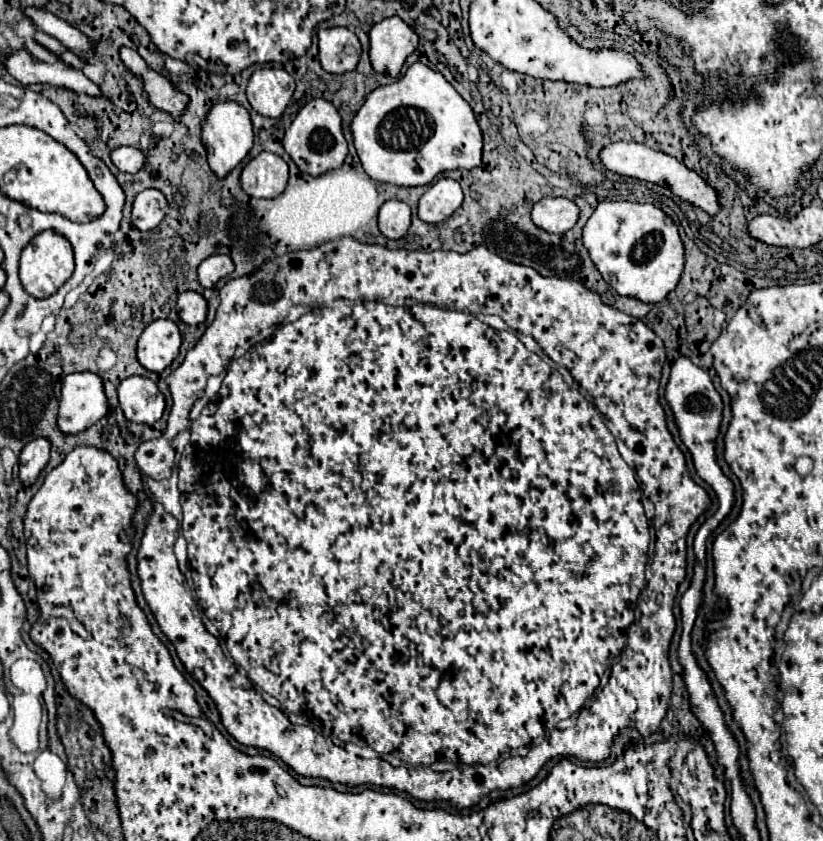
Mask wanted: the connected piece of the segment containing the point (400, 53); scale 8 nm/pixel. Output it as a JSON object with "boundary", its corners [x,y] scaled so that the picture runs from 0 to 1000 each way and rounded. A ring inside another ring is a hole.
{"boundary":[[[484,19],[467,21],[450,36],[450,76],[457,86],[484,90],[491,71],[505,59],[508,43]]]}

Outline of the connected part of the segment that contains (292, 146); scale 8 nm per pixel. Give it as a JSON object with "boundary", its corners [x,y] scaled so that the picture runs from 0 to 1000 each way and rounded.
{"boundary":[[[391,117],[374,121],[360,136],[352,152],[345,159],[343,171],[345,171],[345,178],[350,181],[350,185],[357,190],[357,195],[365,200],[365,205],[377,207],[377,209],[389,209],[399,202],[413,200],[420,183],[423,183],[423,171],[420,171],[418,159],[416,159],[413,136],[401,121],[396,121]]]}

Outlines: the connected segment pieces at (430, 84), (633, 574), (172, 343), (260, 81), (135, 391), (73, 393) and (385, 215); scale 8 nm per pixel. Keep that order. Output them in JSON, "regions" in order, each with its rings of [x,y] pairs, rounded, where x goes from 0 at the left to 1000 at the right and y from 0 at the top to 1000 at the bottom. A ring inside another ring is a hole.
{"regions":[[[[513,74],[501,76],[493,88],[479,100],[459,102],[457,107],[452,107],[440,128],[430,136],[425,155],[430,162],[435,188],[445,207],[457,216],[479,221],[515,221],[522,219],[535,205],[557,200],[574,202],[586,195],[586,157],[571,124],[561,119],[561,114],[535,86],[522,83]]],[[[411,283],[411,285],[403,285],[403,288],[396,288],[396,290],[389,290],[389,293],[384,293],[384,295],[377,295],[377,297],[365,297],[365,300],[355,300],[355,302],[348,302],[348,304],[343,304],[343,307],[333,307],[333,314],[335,314],[335,316],[338,316],[338,319],[335,319],[335,321],[326,321],[326,319],[313,319],[313,321],[311,321],[311,323],[306,323],[306,326],[301,326],[301,328],[294,328],[294,331],[284,331],[284,333],[279,333],[279,335],[277,335],[277,338],[275,338],[275,340],[272,340],[272,342],[270,342],[270,345],[267,345],[267,364],[265,364],[265,371],[262,371],[262,378],[260,378],[260,383],[258,383],[258,385],[255,385],[255,388],[253,388],[253,390],[250,390],[250,395],[248,395],[248,397],[245,397],[245,402],[243,402],[243,404],[241,404],[241,407],[238,407],[238,411],[236,411],[236,414],[231,414],[231,416],[228,416],[228,421],[226,421],[226,426],[224,426],[224,430],[221,430],[221,433],[219,433],[219,438],[214,438],[214,440],[211,440],[211,442],[207,442],[207,445],[204,445],[204,449],[202,449],[202,454],[204,454],[204,459],[207,459],[207,468],[209,468],[209,478],[211,478],[211,480],[209,480],[209,488],[207,488],[207,495],[204,495],[204,509],[202,509],[202,514],[199,514],[199,516],[197,516],[197,518],[194,518],[194,521],[190,521],[190,523],[180,523],[180,526],[173,526],[173,528],[170,528],[170,533],[168,533],[168,535],[165,535],[165,540],[163,540],[163,545],[165,545],[165,554],[168,554],[168,559],[170,559],[170,564],[175,564],[175,566],[180,566],[180,568],[207,568],[207,561],[209,561],[209,554],[211,554],[211,540],[214,540],[214,537],[211,537],[211,533],[209,533],[209,528],[207,528],[207,523],[209,523],[209,521],[211,521],[211,518],[214,518],[214,516],[216,516],[216,514],[221,514],[221,511],[226,511],[226,509],[228,509],[228,488],[231,488],[231,485],[233,485],[233,480],[236,480],[236,478],[238,478],[238,476],[241,476],[241,473],[243,473],[243,466],[248,466],[248,459],[250,459],[250,452],[253,452],[253,449],[255,449],[255,447],[260,447],[260,445],[262,445],[262,442],[270,442],[270,440],[275,440],[275,449],[272,449],[272,454],[270,454],[270,464],[265,464],[265,473],[262,473],[262,476],[258,476],[258,478],[255,478],[255,480],[253,480],[253,483],[250,483],[250,485],[248,485],[248,488],[245,488],[245,492],[243,492],[243,495],[241,495],[241,499],[236,499],[236,502],[233,502],[233,507],[231,507],[231,514],[233,514],[233,518],[231,518],[231,528],[228,528],[228,530],[226,530],[226,535],[224,535],[224,540],[221,540],[221,545],[219,545],[219,549],[216,549],[216,564],[219,564],[219,576],[216,576],[216,578],[219,578],[219,599],[221,599],[221,623],[216,623],[216,621],[214,621],[214,618],[211,618],[211,616],[209,616],[209,614],[204,614],[204,610],[203,610],[203,609],[200,609],[200,608],[199,608],[199,604],[198,604],[198,603],[197,603],[197,602],[196,602],[196,600],[194,600],[194,599],[190,599],[190,597],[186,597],[186,606],[185,606],[185,611],[182,611],[182,614],[180,614],[180,621],[177,621],[177,630],[175,630],[175,637],[173,637],[173,644],[170,644],[170,654],[168,654],[168,659],[165,659],[165,666],[168,666],[168,687],[170,687],[170,697],[173,697],[173,706],[175,706],[175,711],[177,711],[177,716],[180,716],[180,721],[182,721],[182,725],[185,725],[185,730],[187,730],[187,735],[190,735],[190,740],[192,740],[192,744],[194,744],[194,749],[197,749],[197,751],[199,751],[199,754],[202,754],[202,759],[204,759],[204,761],[207,761],[207,763],[209,763],[209,766],[211,766],[211,771],[214,771],[214,778],[216,778],[216,782],[219,782],[219,785],[221,785],[221,790],[224,790],[224,792],[226,792],[226,797],[236,797],[236,794],[245,794],[245,797],[248,797],[248,801],[250,801],[250,806],[248,806],[248,809],[245,809],[245,818],[248,818],[248,820],[250,820],[250,823],[253,823],[253,825],[255,825],[255,830],[258,830],[258,832],[260,832],[260,837],[262,837],[262,842],[265,842],[265,847],[267,847],[267,856],[270,856],[270,861],[272,861],[272,866],[275,866],[275,868],[277,868],[277,873],[279,873],[279,875],[282,875],[282,878],[287,878],[287,882],[292,882],[292,885],[296,885],[296,887],[306,887],[306,889],[316,889],[316,892],[326,892],[326,894],[330,894],[330,897],[335,897],[335,899],[338,899],[338,901],[343,901],[343,904],[345,904],[345,908],[350,908],[350,911],[352,911],[352,913],[355,913],[355,916],[357,916],[357,918],[360,918],[360,920],[367,920],[367,923],[372,923],[372,925],[394,925],[394,927],[401,927],[401,930],[413,930],[413,932],[420,932],[420,935],[437,935],[437,932],[454,932],[454,935],[469,935],[469,937],[479,937],[479,939],[484,939],[484,942],[493,942],[493,944],[498,944],[498,946],[501,946],[501,949],[505,949],[505,951],[513,951],[513,954],[527,954],[527,951],[539,951],[539,954],[547,954],[547,956],[552,956],[552,958],[554,958],[554,961],[557,961],[557,963],[561,963],[561,961],[571,961],[571,958],[576,958],[576,956],[581,956],[581,954],[583,954],[583,951],[586,951],[586,949],[588,949],[588,946],[591,946],[591,944],[595,944],[595,942],[598,942],[598,939],[622,939],[622,937],[629,937],[629,935],[634,935],[634,932],[637,932],[637,930],[642,930],[642,927],[646,927],[646,925],[649,925],[649,923],[651,923],[651,920],[654,920],[654,918],[656,918],[656,913],[659,913],[659,911],[661,911],[661,908],[663,908],[663,906],[666,906],[666,901],[673,901],[673,899],[697,899],[697,901],[705,901],[705,904],[714,904],[714,906],[731,906],[731,904],[736,904],[736,901],[739,901],[739,899],[741,899],[741,889],[744,889],[744,885],[746,885],[746,880],[748,880],[748,875],[751,875],[751,870],[753,870],[753,868],[756,868],[756,866],[773,866],[773,868],[775,868],[775,870],[778,870],[778,873],[780,873],[780,875],[787,875],[787,873],[792,873],[792,870],[797,870],[797,868],[800,868],[800,863],[802,863],[802,859],[804,859],[804,856],[807,856],[807,851],[809,851],[809,844],[812,844],[812,832],[814,832],[814,823],[817,823],[817,797],[814,797],[814,790],[812,790],[812,768],[814,768],[814,761],[817,761],[817,754],[819,754],[819,744],[821,744],[821,742],[819,742],[819,730],[817,730],[817,718],[819,718],[819,709],[821,709],[821,699],[824,699],[824,694],[826,694],[826,692],[829,692],[829,690],[831,690],[831,685],[834,685],[834,635],[836,635],[836,628],[838,628],[838,625],[841,625],[841,621],[843,621],[843,618],[846,618],[846,616],[848,616],[848,614],[851,614],[851,611],[855,611],[855,606],[858,606],[858,604],[860,604],[860,599],[863,599],[863,592],[860,592],[860,587],[858,587],[858,583],[855,583],[855,580],[851,580],[851,578],[846,578],[846,576],[843,576],[843,571],[841,571],[841,568],[838,568],[838,566],[836,566],[836,559],[834,559],[834,547],[831,547],[831,540],[829,540],[829,537],[826,537],[826,533],[824,533],[824,530],[821,530],[821,526],[819,526],[819,523],[817,523],[817,518],[814,518],[814,514],[812,514],[812,509],[809,509],[809,497],[807,497],[807,488],[804,488],[804,483],[802,483],[802,480],[800,480],[800,457],[802,457],[802,440],[804,440],[804,433],[807,433],[807,428],[809,428],[809,421],[807,421],[807,407],[804,407],[804,404],[802,404],[802,402],[800,402],[800,400],[797,400],[797,397],[795,397],[795,395],[792,395],[792,392],[790,392],[790,390],[787,390],[787,388],[785,388],[785,385],[780,385],[780,383],[778,383],[778,380],[770,380],[770,378],[768,378],[768,376],[761,376],[761,373],[758,373],[758,371],[751,371],[751,369],[748,369],[748,366],[741,366],[741,364],[736,364],[736,361],[731,361],[731,357],[729,357],[729,352],[727,352],[727,350],[722,350],[722,347],[717,347],[717,345],[714,345],[714,342],[710,342],[710,340],[707,340],[707,338],[702,338],[702,335],[700,335],[700,333],[683,333],[683,331],[661,331],[661,328],[654,328],[654,323],[649,323],[649,319],[639,319],[639,316],[632,316],[632,314],[620,314],[620,312],[615,312],[615,309],[610,309],[610,307],[608,307],[608,304],[603,304],[603,302],[598,302],[598,300],[595,300],[595,297],[593,297],[593,295],[588,295],[588,293],[581,293],[581,295],[576,295],[576,297],[571,297],[571,300],[569,300],[569,302],[557,302],[557,300],[539,300],[539,297],[527,297],[527,300],[515,300],[515,297],[503,297],[503,300],[498,300],[498,297],[471,297],[471,295],[467,295],[467,293],[457,293],[457,290],[440,290],[440,288],[435,288],[435,285],[430,285],[430,283]],[[581,371],[583,371],[583,373],[605,373],[605,376],[608,376],[608,378],[610,378],[610,380],[612,380],[612,383],[615,383],[615,385],[617,385],[617,388],[620,388],[620,390],[625,390],[625,392],[627,392],[627,395],[632,395],[632,397],[637,397],[637,398],[639,398],[639,400],[646,400],[646,402],[649,402],[649,404],[651,404],[651,407],[654,407],[654,409],[656,409],[656,414],[659,414],[659,416],[661,416],[661,421],[663,421],[663,423],[666,423],[666,426],[671,426],[671,428],[673,428],[673,430],[676,430],[676,433],[680,433],[680,435],[685,435],[685,438],[690,438],[690,442],[693,442],[693,445],[694,445],[694,447],[695,447],[695,449],[696,449],[696,451],[697,451],[697,452],[699,452],[699,453],[700,453],[700,454],[701,454],[701,455],[702,455],[702,457],[704,457],[704,459],[705,459],[705,460],[707,460],[707,461],[710,461],[710,463],[712,463],[712,464],[714,464],[714,468],[717,468],[717,471],[719,471],[719,476],[722,476],[722,480],[724,480],[724,484],[723,484],[723,483],[722,483],[722,482],[721,482],[721,480],[718,480],[718,479],[717,479],[717,478],[714,478],[714,476],[712,476],[712,473],[710,473],[710,471],[708,471],[708,470],[707,470],[707,468],[705,468],[705,464],[702,464],[702,461],[700,461],[700,459],[693,459],[693,457],[688,457],[688,454],[685,454],[685,452],[683,452],[683,445],[680,445],[680,442],[678,442],[678,440],[673,440],[673,438],[671,438],[671,435],[668,435],[668,433],[663,433],[663,430],[661,430],[661,428],[659,428],[659,426],[656,426],[656,423],[654,423],[654,421],[649,421],[649,419],[644,419],[644,416],[639,416],[639,414],[637,414],[637,409],[634,409],[634,407],[632,407],[632,404],[629,404],[629,402],[627,402],[627,400],[625,400],[625,397],[620,397],[620,395],[605,395],[605,392],[600,392],[600,390],[595,390],[595,388],[591,388],[591,385],[588,385],[588,383],[583,383],[583,380],[581,380],[581,378],[578,378],[578,376],[574,376],[574,373],[581,373]],[[289,409],[309,409],[309,414],[304,414],[304,419],[296,419],[296,423],[292,423],[292,426],[284,426],[284,416],[287,416],[287,411],[289,411]],[[778,573],[780,573],[780,585],[783,585],[783,587],[785,587],[785,590],[787,590],[787,592],[790,592],[790,595],[789,595],[789,593],[787,593],[787,592],[786,592],[786,591],[781,591],[781,592],[778,592]],[[219,625],[221,625],[221,637],[224,637],[224,640],[226,640],[226,644],[228,644],[228,668],[231,668],[231,680],[233,680],[233,690],[236,690],[236,699],[238,699],[238,709],[241,709],[241,716],[243,716],[243,721],[245,721],[245,725],[248,725],[248,730],[250,730],[250,732],[253,732],[253,735],[255,735],[255,740],[258,740],[258,742],[260,742],[260,744],[262,744],[262,747],[265,747],[265,751],[267,751],[267,759],[270,759],[270,763],[272,763],[272,768],[275,768],[275,771],[277,771],[277,775],[279,775],[279,780],[282,780],[282,785],[284,785],[284,787],[282,787],[282,785],[277,785],[277,782],[275,782],[275,778],[272,778],[272,775],[270,775],[270,771],[267,771],[267,763],[265,763],[265,759],[260,759],[260,756],[258,756],[258,754],[255,754],[255,751],[253,751],[253,749],[250,749],[250,747],[248,747],[248,742],[245,742],[245,728],[243,728],[243,723],[241,723],[241,718],[238,718],[238,713],[236,713],[236,711],[233,711],[233,702],[231,702],[231,699],[228,699],[228,692],[226,692],[226,687],[224,687],[224,683],[221,683],[221,680],[219,680],[219,675],[216,675],[216,668],[214,668],[214,661],[211,661],[211,654],[209,654],[209,649],[211,649],[211,644],[214,644],[214,640],[216,640],[216,628],[219,628]],[[780,699],[783,699],[783,702],[781,702],[781,703],[780,703],[780,709],[779,709],[779,712],[783,712],[783,713],[778,713],[778,715],[776,715],[776,718],[775,718],[775,721],[776,721],[776,724],[778,724],[778,727],[779,727],[779,734],[778,734],[778,737],[775,737],[775,740],[773,740],[773,742],[768,742],[768,737],[770,737],[770,721],[773,721],[773,713],[775,713],[775,709],[778,709],[778,702],[780,702]],[[751,775],[753,775],[753,785],[751,785],[751,787],[748,787],[748,790],[746,790],[746,792],[744,792],[744,799],[741,799],[741,809],[739,809],[739,813],[736,813],[736,816],[734,816],[734,818],[729,818],[729,806],[731,806],[731,804],[734,804],[734,799],[736,799],[736,792],[741,792],[741,785],[746,785],[746,780],[751,780]],[[309,785],[328,785],[328,790],[318,790],[318,794],[328,794],[328,813],[333,813],[333,818],[323,818],[323,825],[328,825],[328,828],[333,828],[333,830],[335,830],[335,832],[340,832],[340,835],[343,835],[343,839],[345,839],[345,842],[348,842],[348,844],[350,844],[350,847],[357,847],[357,849],[365,849],[365,851],[369,851],[369,854],[374,854],[374,856],[377,856],[377,859],[382,859],[382,861],[386,861],[386,863],[391,863],[391,868],[394,868],[394,873],[391,873],[391,868],[389,868],[389,870],[386,870],[386,868],[382,868],[382,866],[377,866],[377,863],[360,863],[360,861],[355,861],[355,859],[352,859],[352,854],[350,854],[350,851],[348,851],[348,849],[345,849],[345,847],[343,847],[343,844],[338,844],[338,842],[330,842],[330,839],[326,839],[326,837],[323,837],[323,835],[321,835],[321,830],[318,830],[318,828],[316,828],[316,825],[313,825],[313,823],[309,823],[309,820],[306,820],[306,818],[304,818],[304,809],[301,809],[301,806],[292,806],[292,801],[289,801],[289,797],[287,797],[287,792],[284,792],[284,790],[289,790],[289,792],[294,792],[294,794],[296,794],[296,797],[299,797],[299,799],[301,799],[301,804],[304,804],[304,794],[309,794]],[[476,901],[479,901],[479,904],[484,904],[484,908],[486,908],[486,911],[476,911]],[[527,906],[542,906],[542,911],[544,911],[544,913],[542,913],[542,916],[539,916],[539,918],[532,918],[532,916],[527,916],[527,913],[525,913],[525,911],[522,911],[522,908],[527,908]]],[[[187,380],[168,404],[168,430],[182,442],[197,442],[216,423],[221,402],[209,380]]],[[[316,81],[306,88],[299,112],[313,136],[340,140],[357,112],[357,93],[348,83]]],[[[158,447],[143,461],[143,476],[158,502],[185,504],[199,490],[199,471],[192,459],[175,447]]],[[[92,442],[80,447],[73,471],[70,509],[87,518],[102,514],[131,490],[126,459],[114,442]]],[[[486,238],[467,240],[459,254],[459,271],[469,283],[488,283],[498,271],[498,245]]]]}

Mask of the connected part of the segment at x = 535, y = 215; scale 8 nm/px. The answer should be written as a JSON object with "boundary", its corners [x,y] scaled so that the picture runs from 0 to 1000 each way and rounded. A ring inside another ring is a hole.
{"boundary":[[[659,235],[646,247],[646,264],[668,276],[683,278],[702,262],[702,245],[690,235]]]}

